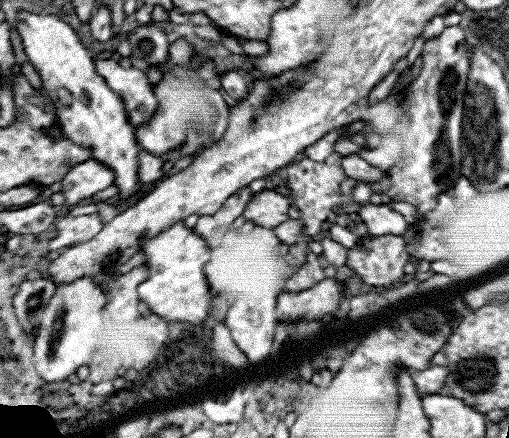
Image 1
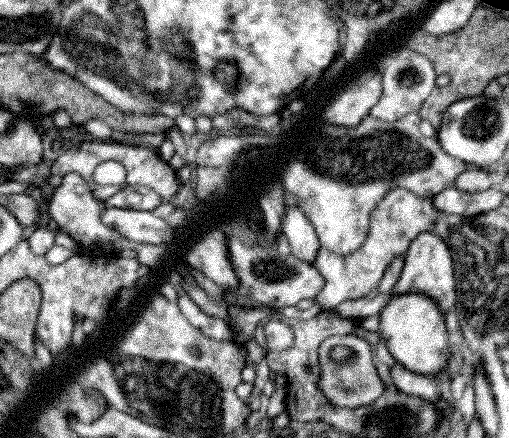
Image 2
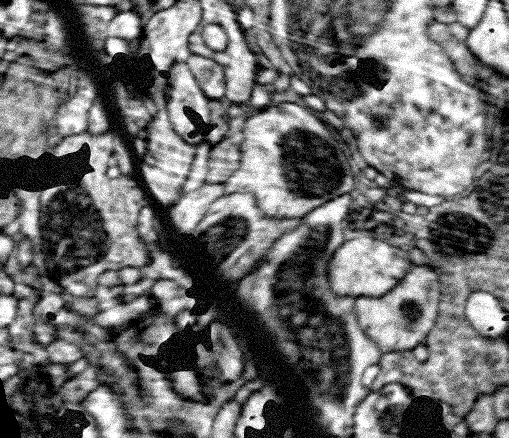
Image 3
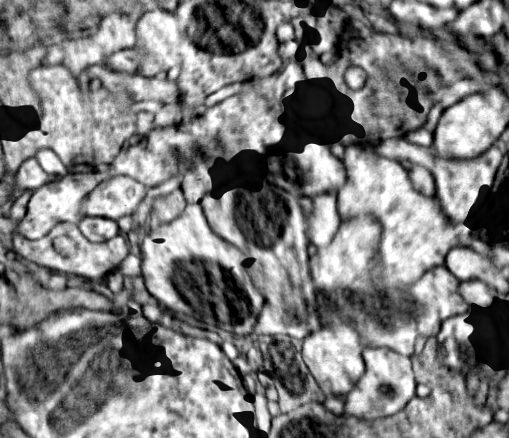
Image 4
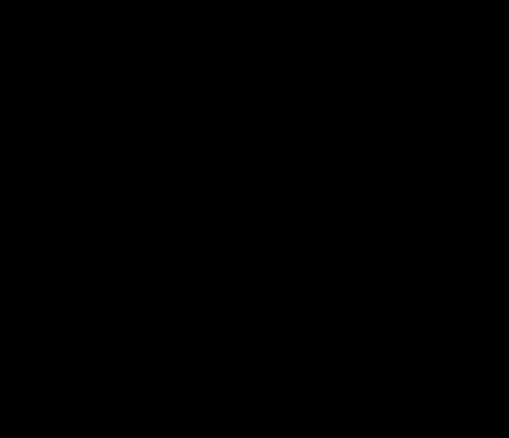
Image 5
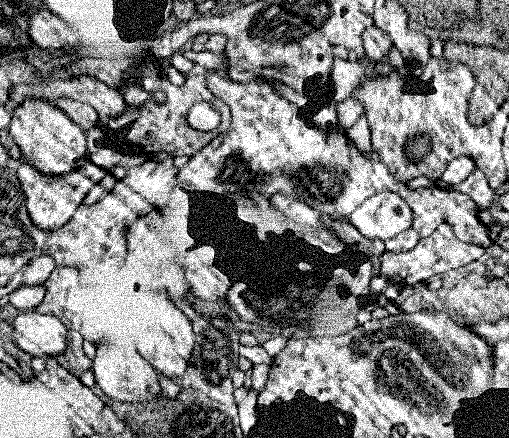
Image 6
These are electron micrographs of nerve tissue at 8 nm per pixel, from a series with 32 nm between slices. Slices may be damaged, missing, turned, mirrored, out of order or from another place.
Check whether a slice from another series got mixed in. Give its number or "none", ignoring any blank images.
1

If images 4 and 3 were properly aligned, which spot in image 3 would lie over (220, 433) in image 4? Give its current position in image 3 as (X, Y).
(446, 159)

